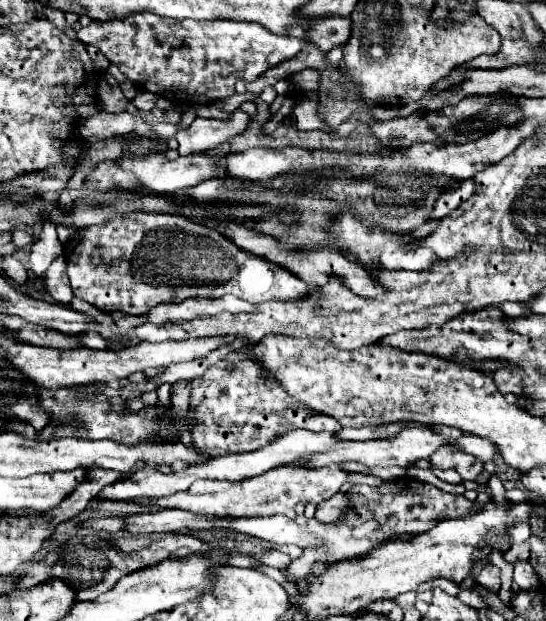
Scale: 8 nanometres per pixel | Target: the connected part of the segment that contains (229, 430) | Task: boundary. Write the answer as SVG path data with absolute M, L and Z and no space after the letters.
M246 349L228 353L226 359L218 361L202 377L192 381L190 407L196 411L194 415L198 421L198 427L192 429L192 443L212 457L258 449L294 427L310 431L330 431L332 427L332 433L342 429L338 421L332 421L330 425L326 415L314 413L296 403L290 395L284 395L282 387L272 379L268 381L264 369L248 357Z

